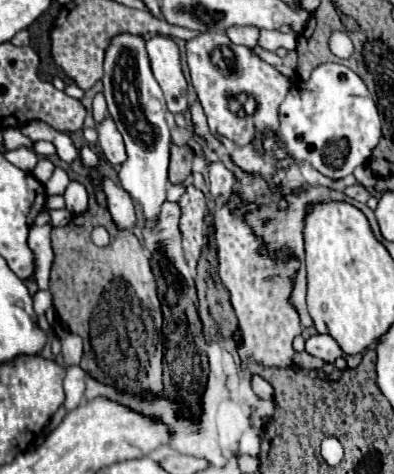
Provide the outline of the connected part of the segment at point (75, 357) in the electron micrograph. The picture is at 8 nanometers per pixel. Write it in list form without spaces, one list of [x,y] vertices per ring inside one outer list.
[[[69,333],[65,339],[61,339],[63,345],[63,361],[65,365],[77,365],[81,361],[81,353],[83,353],[83,343],[79,335]]]

